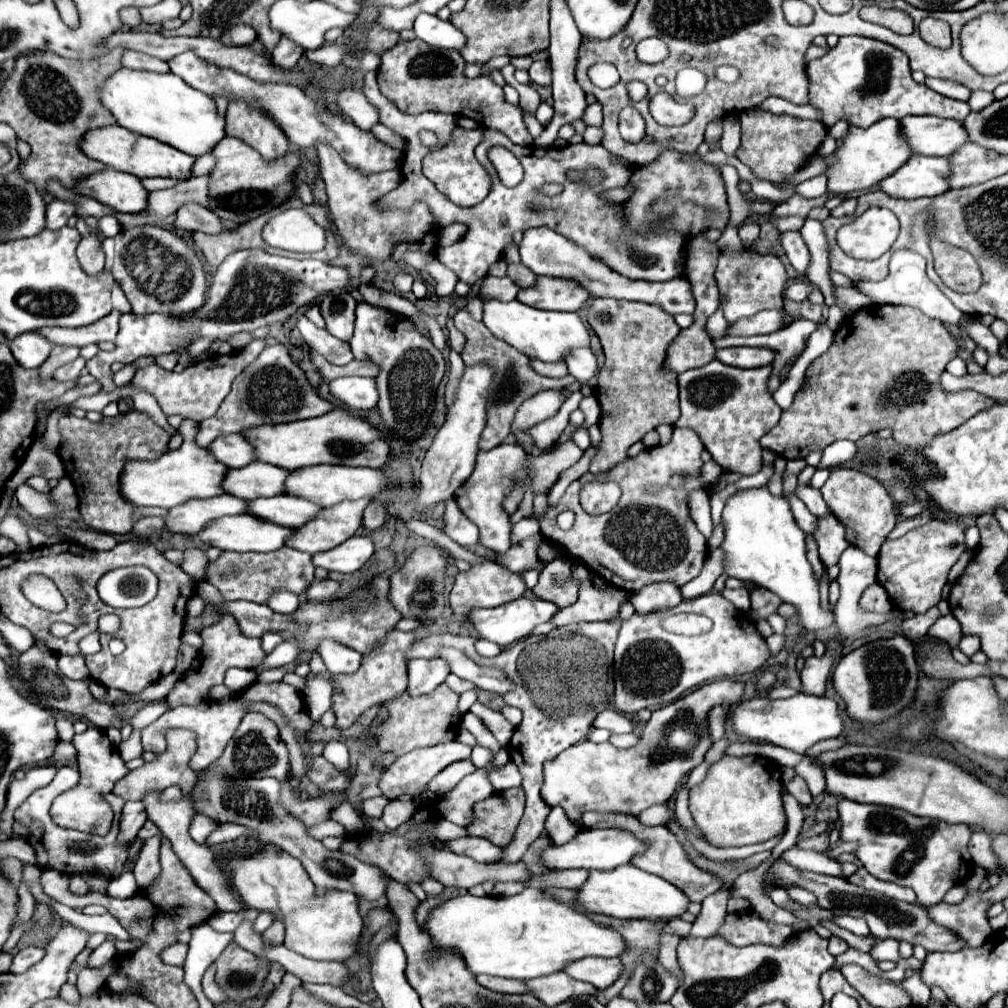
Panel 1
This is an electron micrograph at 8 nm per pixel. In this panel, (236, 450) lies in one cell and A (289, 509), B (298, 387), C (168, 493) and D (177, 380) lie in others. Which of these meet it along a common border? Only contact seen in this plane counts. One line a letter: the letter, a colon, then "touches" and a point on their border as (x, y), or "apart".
A: apart
B: touches (224, 435)
C: touches (217, 459)
D: apart

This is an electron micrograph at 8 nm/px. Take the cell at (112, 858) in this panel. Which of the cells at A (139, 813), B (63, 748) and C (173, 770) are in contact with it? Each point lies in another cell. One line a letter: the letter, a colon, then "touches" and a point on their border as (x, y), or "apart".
A: touches (119, 827)
B: touches (66, 765)
C: touches (120, 796)

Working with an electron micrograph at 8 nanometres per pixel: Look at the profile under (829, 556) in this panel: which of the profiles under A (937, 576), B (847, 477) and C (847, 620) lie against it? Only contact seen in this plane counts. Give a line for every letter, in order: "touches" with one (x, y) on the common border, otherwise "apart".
A: apart
B: touches (842, 527)
C: touches (841, 553)

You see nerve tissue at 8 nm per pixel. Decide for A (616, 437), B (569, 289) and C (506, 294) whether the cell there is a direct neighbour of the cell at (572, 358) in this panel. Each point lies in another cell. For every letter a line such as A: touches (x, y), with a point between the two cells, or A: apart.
A: touches (597, 372)
B: apart
C: apart

